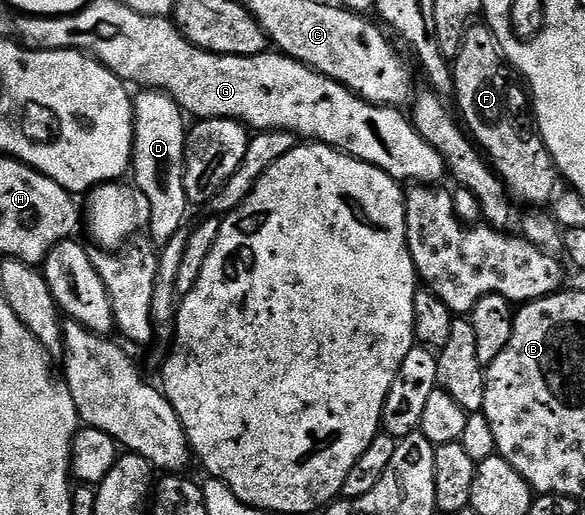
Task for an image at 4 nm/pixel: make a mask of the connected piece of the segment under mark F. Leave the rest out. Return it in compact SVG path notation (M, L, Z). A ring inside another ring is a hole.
M470 25L451 68L453 93L461 108L460 120L470 138L487 158L493 172L501 178L510 198L517 203L522 201L526 207L548 206L559 193L557 165L547 151L540 133L531 127L530 114L513 110L513 105L521 105L524 101L526 104L527 93L520 84L512 85L508 81L510 66L488 25Z

